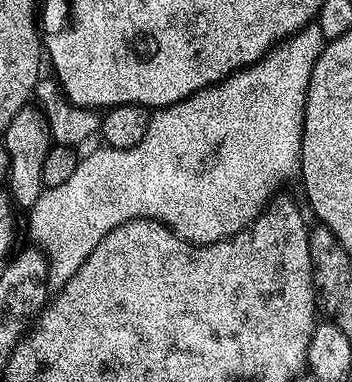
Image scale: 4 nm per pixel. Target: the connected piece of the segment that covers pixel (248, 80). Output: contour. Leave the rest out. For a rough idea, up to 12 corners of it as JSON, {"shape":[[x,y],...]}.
{"shape":[[324,34],[151,112],[27,212],[67,285],[108,233],[255,221],[300,166]]}

